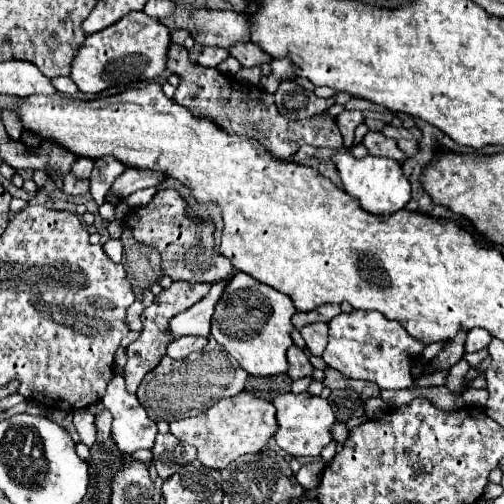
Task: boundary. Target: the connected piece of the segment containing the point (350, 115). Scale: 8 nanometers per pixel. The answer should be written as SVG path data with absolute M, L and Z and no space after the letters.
M343 111L335 121L343 135L345 147L351 147L353 139L355 139L355 129L363 123L363 113L361 111Z

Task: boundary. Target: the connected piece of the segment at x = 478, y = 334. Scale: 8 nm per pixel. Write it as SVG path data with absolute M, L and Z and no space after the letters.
M471 329L465 341L465 353L475 353L481 349L487 349L487 345L491 343L491 335L485 329Z

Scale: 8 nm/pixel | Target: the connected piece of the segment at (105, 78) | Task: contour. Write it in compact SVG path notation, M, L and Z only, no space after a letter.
M131 11L115 25L87 35L83 49L79 49L71 79L83 93L97 93L113 85L127 85L135 81L147 81L159 77L167 69L167 49L171 45L171 29L159 19L149 17L143 11Z

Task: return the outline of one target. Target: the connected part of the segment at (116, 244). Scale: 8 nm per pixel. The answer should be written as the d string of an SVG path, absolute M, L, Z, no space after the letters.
M110 238L103 246L105 253L115 262L120 263L123 257L123 244L121 239Z

